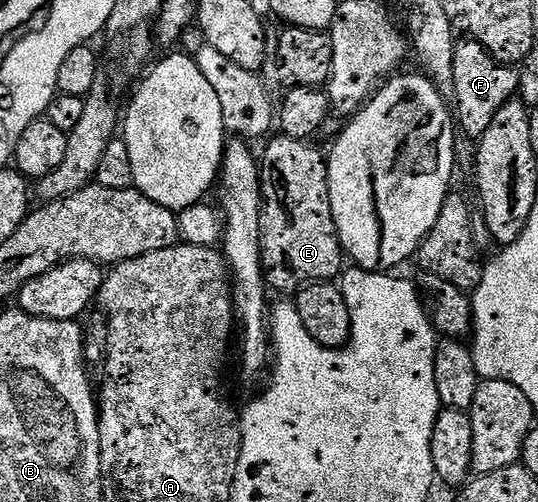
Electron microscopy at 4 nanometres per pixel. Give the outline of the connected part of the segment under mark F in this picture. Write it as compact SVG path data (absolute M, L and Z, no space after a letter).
M468 36L463 40L457 41L454 52L454 118L467 137L478 140L500 109L517 97L520 72L515 65L499 62L475 38Z

